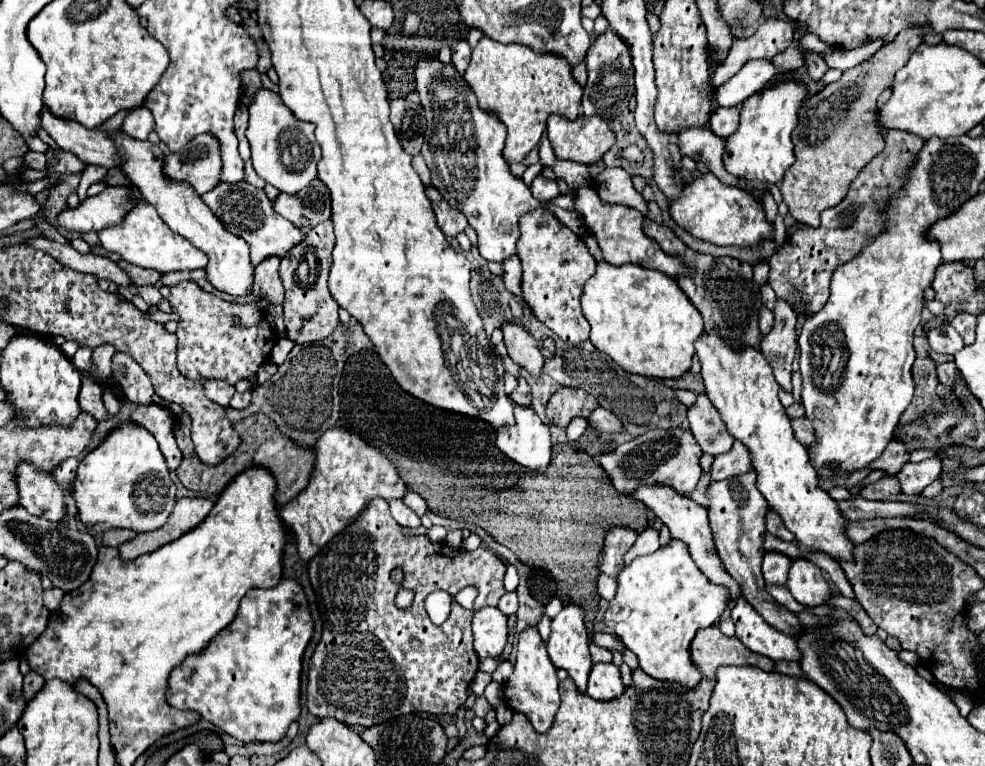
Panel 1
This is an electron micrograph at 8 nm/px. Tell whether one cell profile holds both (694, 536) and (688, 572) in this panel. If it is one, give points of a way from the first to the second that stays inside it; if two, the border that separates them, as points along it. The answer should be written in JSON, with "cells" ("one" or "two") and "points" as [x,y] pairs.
{"cells":"two","points":[[672,539],[684,542],[697,568],[702,570],[703,574],[713,584],[724,586],[724,589],[728,590],[730,604]]}

